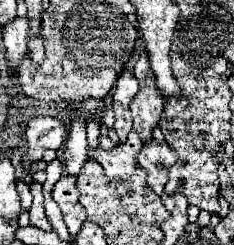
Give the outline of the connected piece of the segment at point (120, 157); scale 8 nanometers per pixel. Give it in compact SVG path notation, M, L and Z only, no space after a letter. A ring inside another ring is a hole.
M132 130L124 144L118 144L112 152L104 152L102 148L90 150L90 158L98 160L110 178L128 180L138 168L136 156L138 156L140 148L142 148L142 142L138 142L138 136Z

